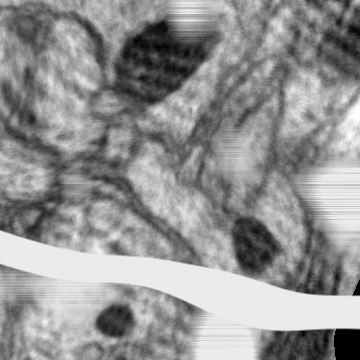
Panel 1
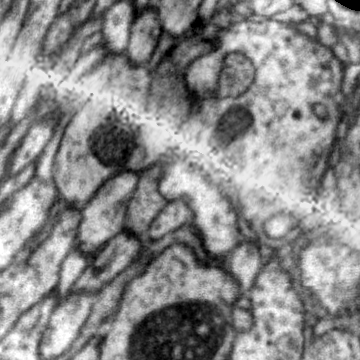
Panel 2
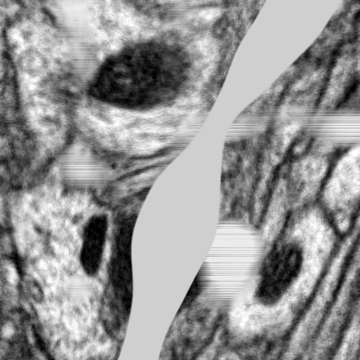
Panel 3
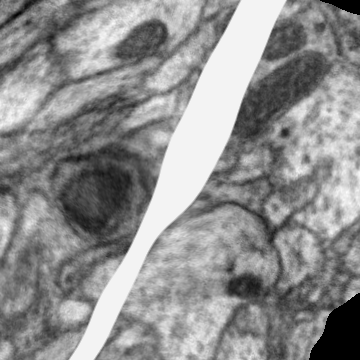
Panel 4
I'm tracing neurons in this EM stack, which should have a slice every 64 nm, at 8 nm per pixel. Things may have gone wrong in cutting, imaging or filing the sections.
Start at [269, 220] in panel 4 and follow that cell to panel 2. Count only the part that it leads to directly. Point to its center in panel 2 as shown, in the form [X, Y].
[244, 262]

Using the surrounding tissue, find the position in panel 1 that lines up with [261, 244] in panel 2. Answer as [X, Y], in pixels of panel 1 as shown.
[101, 176]

